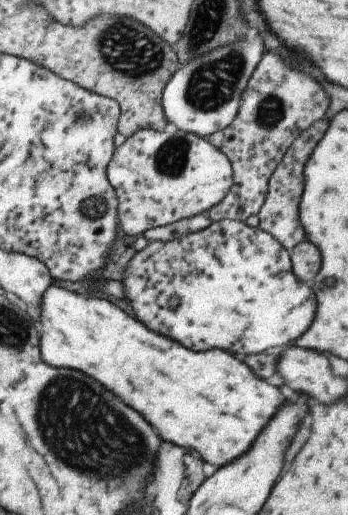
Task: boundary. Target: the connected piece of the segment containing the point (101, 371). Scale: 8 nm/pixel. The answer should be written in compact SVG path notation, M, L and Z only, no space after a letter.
M54 284L49 285L43 293L40 321L43 324L39 342L41 360L55 368L75 368L91 376L111 394L121 398L123 404L141 414L161 440L193 448L205 462L215 466L227 464L229 460L241 456L255 440L255 434L265 426L269 416L273 416L285 400L277 387L254 376L244 361L235 359L231 353L223 350L185 350L173 340L149 332L133 320L133 316L103 298L89 298Z

